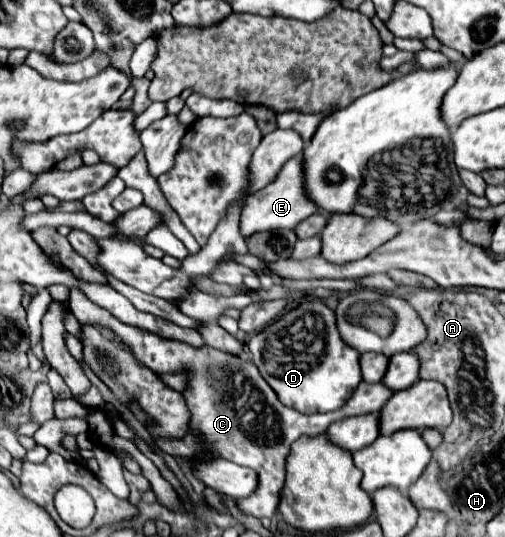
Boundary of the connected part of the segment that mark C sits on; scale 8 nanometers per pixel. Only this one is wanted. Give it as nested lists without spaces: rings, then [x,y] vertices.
[[[77,288],[70,289],[69,306],[71,312],[81,324],[105,325],[111,327],[121,341],[133,351],[137,361],[145,367],[149,367],[155,373],[191,373],[189,387],[185,391],[185,401],[191,411],[191,423],[189,431],[183,439],[153,439],[159,449],[171,456],[190,457],[195,451],[203,449],[203,443],[211,443],[211,447],[221,457],[231,457],[233,463],[251,467],[259,475],[259,487],[251,497],[239,499],[239,507],[243,513],[253,515],[257,519],[271,517],[277,511],[279,505],[279,493],[283,489],[285,481],[285,467],[283,461],[287,459],[289,447],[293,441],[297,441],[301,435],[315,437],[323,431],[327,431],[327,425],[333,421],[351,417],[351,415],[363,415],[363,413],[379,413],[381,407],[389,401],[393,395],[391,389],[383,383],[367,383],[361,381],[353,397],[347,401],[345,407],[331,411],[331,413],[315,413],[305,415],[291,407],[285,407],[275,391],[265,383],[265,379],[259,375],[255,363],[251,363],[245,357],[233,357],[229,353],[223,353],[219,349],[211,349],[209,345],[201,349],[193,349],[191,345],[161,339],[159,335],[153,335],[143,329],[135,329],[131,325],[123,325],[119,319],[115,319],[109,311],[91,302],[83,292]]]

